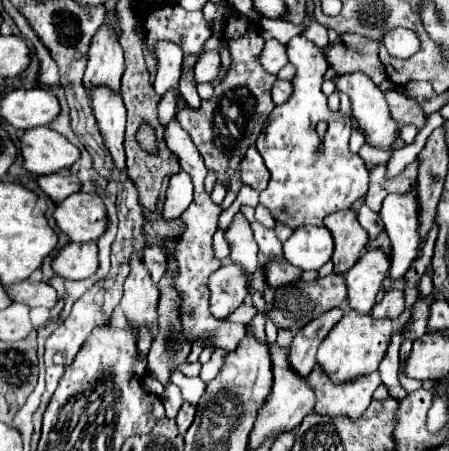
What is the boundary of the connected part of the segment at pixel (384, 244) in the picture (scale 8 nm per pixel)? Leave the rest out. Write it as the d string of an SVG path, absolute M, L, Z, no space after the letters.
M381 232L377 238L367 242L367 250L383 250L387 256L391 256L391 242L385 232Z

